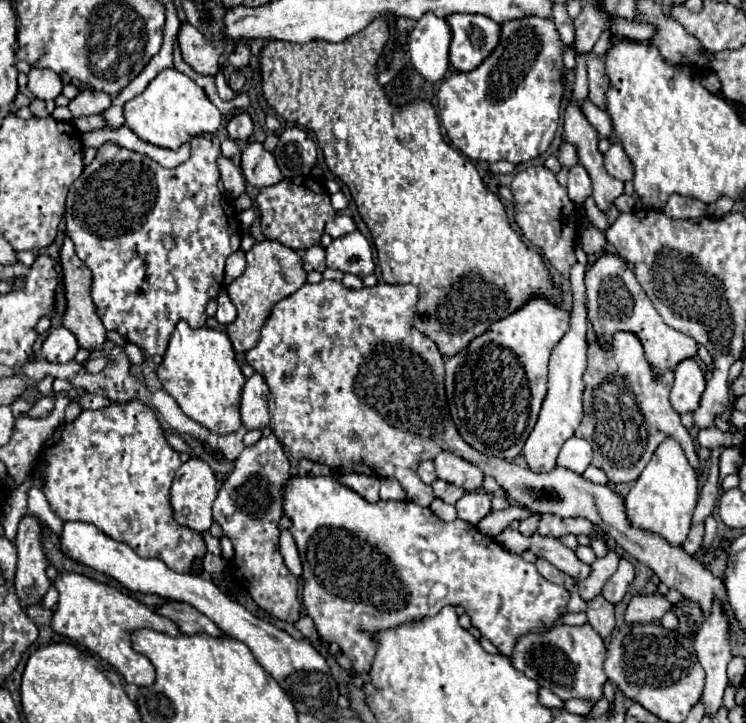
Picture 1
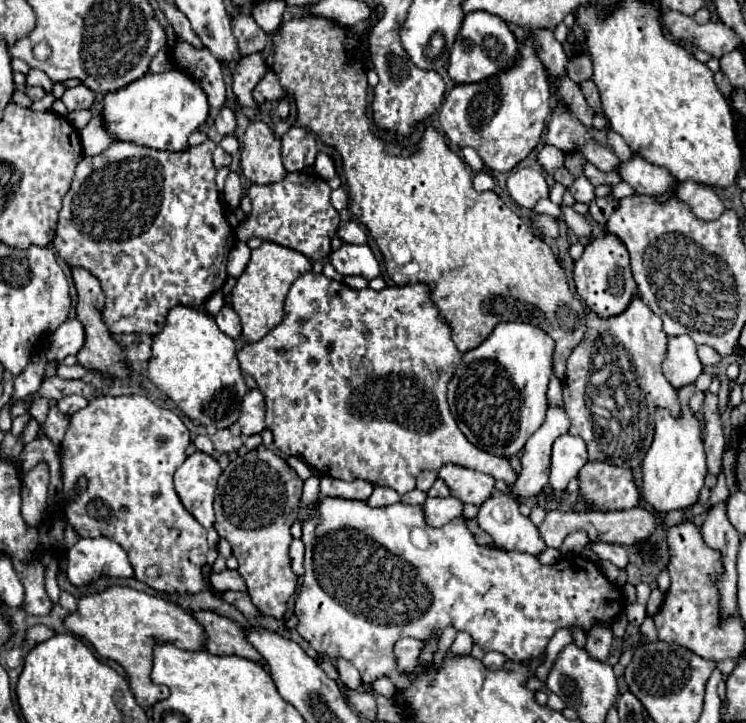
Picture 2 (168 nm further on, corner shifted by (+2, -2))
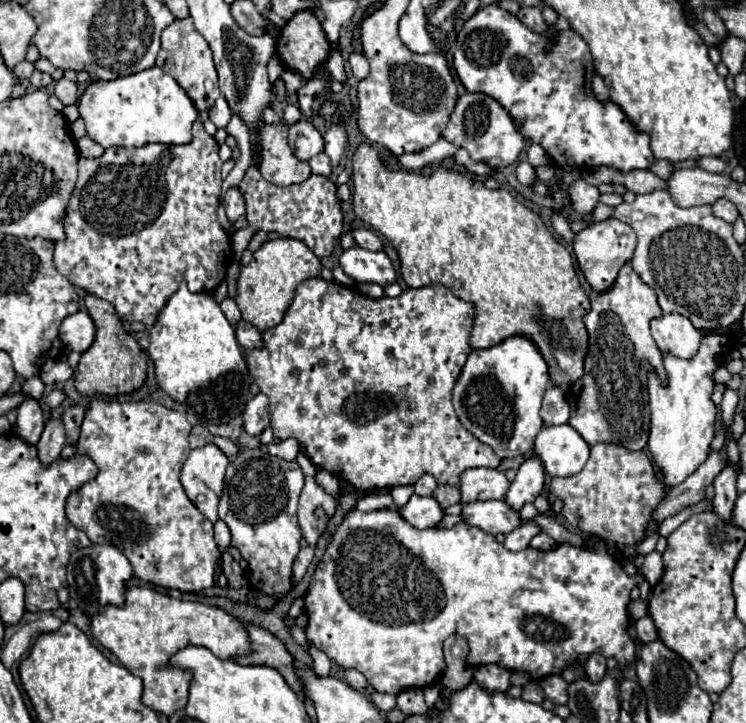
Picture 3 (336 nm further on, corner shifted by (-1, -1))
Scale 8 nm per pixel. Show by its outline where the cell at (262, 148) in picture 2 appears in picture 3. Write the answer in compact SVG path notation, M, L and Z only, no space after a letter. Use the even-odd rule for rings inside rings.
M263 125L261 129L261 175L279 187L295 185L311 175L307 161L299 161L287 143L287 127Z

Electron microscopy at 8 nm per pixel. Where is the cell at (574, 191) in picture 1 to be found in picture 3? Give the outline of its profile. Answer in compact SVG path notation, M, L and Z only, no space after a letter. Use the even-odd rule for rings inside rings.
M579 177L579 179L573 181L573 185L567 189L567 195L569 195L569 199L571 199L571 201L569 201L569 207L571 207L575 213L579 213L579 215L589 215L589 213L593 213L595 205L599 203L599 197L601 197L599 189L597 189L595 185L587 183L583 177Z

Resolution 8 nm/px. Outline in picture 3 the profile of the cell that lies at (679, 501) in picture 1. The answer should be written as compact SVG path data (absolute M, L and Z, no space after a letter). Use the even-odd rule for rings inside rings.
M711 331L701 337L699 351L691 359L679 359L671 353L663 353L663 365L667 371L667 385L661 385L659 375L649 369L649 409L651 409L651 427L647 449L653 461L663 471L663 481L667 487L679 485L693 473L705 459L709 443L715 437L717 425L717 405L711 395L715 389L713 373L719 369L723 357L729 351L727 333Z

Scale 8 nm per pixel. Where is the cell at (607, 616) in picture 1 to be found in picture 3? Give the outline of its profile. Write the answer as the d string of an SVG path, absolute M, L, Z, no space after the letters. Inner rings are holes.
M593 653L587 663L585 663L585 673L587 673L587 679L597 683L605 677L605 657L599 655L599 653Z

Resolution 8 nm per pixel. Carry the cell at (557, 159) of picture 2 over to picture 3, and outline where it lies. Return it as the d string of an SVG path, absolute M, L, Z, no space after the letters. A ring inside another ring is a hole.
M531 145L531 147L527 149L527 161L529 161L533 167L539 167L539 165L549 163L549 159L547 159L547 155L545 155L545 151L543 151L541 145Z

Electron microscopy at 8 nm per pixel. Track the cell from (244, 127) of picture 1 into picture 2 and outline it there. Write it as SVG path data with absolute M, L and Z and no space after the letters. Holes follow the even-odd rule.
M222 108L220 114L216 116L214 126L216 126L216 130L218 130L222 136L234 132L234 128L236 128L236 116L234 116L234 110L230 110L230 108Z

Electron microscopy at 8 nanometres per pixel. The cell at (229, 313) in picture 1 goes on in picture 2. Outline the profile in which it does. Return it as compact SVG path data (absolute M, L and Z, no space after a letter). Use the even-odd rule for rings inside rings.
M224 304L222 306L222 310L216 314L216 324L218 324L218 328L224 332L224 334L228 334L230 338L238 338L240 336L240 332L242 332L242 328L240 328L240 318L238 318L238 314L232 310L232 306L228 306L228 304Z

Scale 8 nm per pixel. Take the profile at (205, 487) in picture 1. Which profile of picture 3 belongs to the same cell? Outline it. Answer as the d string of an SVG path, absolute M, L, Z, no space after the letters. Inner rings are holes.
M209 443L193 449L181 471L181 483L187 497L213 523L217 521L217 505L223 493L227 465L229 459L225 453L217 445Z

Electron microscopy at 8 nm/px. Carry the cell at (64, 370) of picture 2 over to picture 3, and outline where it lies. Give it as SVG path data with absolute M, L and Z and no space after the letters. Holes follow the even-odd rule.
M49 359L42 365L39 377L45 385L55 385L67 381L71 375L73 369L67 365L65 359Z

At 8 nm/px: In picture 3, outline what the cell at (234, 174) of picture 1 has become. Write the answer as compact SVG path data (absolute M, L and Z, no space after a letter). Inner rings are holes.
M231 187L225 193L225 211L227 211L227 219L231 223L235 223L241 215L245 215L245 201L243 201L243 197L241 197L237 187Z

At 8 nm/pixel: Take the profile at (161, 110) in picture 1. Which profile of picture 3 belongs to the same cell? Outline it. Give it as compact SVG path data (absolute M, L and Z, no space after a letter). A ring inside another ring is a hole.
M161 67L119 77L113 81L91 81L79 97L79 115L87 125L87 135L101 147L141 147L147 143L183 145L191 141L191 125L197 119L193 101Z

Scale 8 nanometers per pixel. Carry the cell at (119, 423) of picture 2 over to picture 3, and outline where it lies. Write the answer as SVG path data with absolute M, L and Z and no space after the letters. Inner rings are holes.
M95 399L83 419L77 447L81 455L87 455L95 461L99 473L95 479L87 481L67 497L65 515L73 527L87 533L91 543L117 547L129 559L135 577L167 589L201 591L213 585L221 551L213 539L213 523L189 501L179 479L185 463L185 451L187 457L191 451L187 441L189 433L191 423L187 421L187 415L167 409L159 403L121 403L113 399Z

